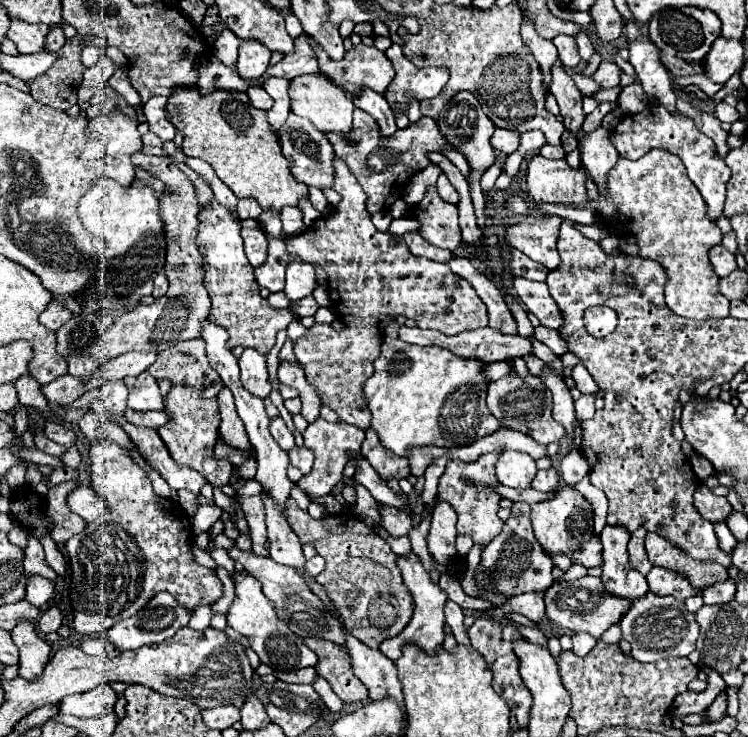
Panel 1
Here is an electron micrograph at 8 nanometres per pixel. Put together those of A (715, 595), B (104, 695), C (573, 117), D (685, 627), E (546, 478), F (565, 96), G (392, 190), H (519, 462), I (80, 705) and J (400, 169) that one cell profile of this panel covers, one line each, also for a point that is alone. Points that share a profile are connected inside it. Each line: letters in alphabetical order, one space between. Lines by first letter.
A
B I
C F
D
E
G J
H

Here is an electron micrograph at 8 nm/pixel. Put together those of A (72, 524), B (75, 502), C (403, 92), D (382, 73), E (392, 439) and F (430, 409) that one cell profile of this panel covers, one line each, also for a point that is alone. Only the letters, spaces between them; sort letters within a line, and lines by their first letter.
A
B
C
D
E F

